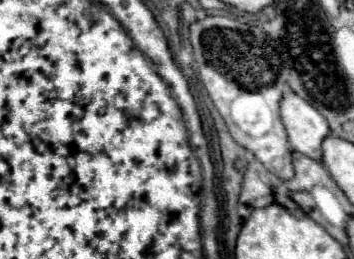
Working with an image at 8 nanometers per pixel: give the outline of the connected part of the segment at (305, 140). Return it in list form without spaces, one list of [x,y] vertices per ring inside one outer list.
[[[287,90],[281,98],[281,120],[289,136],[289,144],[295,152],[309,158],[321,158],[321,142],[329,134],[327,120],[299,94]]]

